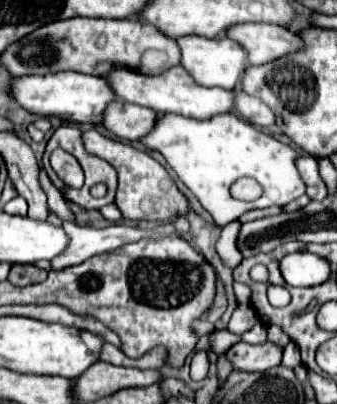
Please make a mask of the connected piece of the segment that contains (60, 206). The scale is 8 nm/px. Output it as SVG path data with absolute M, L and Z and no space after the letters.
M41 167L41 171L39 171L39 183L41 183L41 187L43 187L43 191L45 191L47 199L49 199L49 209L51 209L51 213L55 213L61 221L73 223L73 221L75 221L75 215L73 215L73 211L69 209L67 199L59 193L59 189L55 189L55 185L51 185L51 181L49 181L49 177L47 177L47 173L45 173L43 167Z

